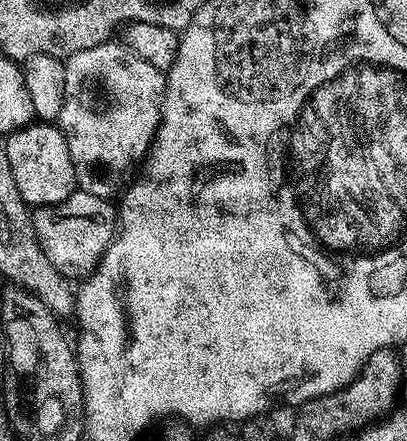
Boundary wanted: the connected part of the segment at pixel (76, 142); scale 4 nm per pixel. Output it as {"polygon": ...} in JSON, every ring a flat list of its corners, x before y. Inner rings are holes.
{"polygon":[[116,40,74,52,64,62,64,103,58,125,74,160,79,189,109,200,128,189,160,127,165,81,154,64,146,64,142,56]]}

